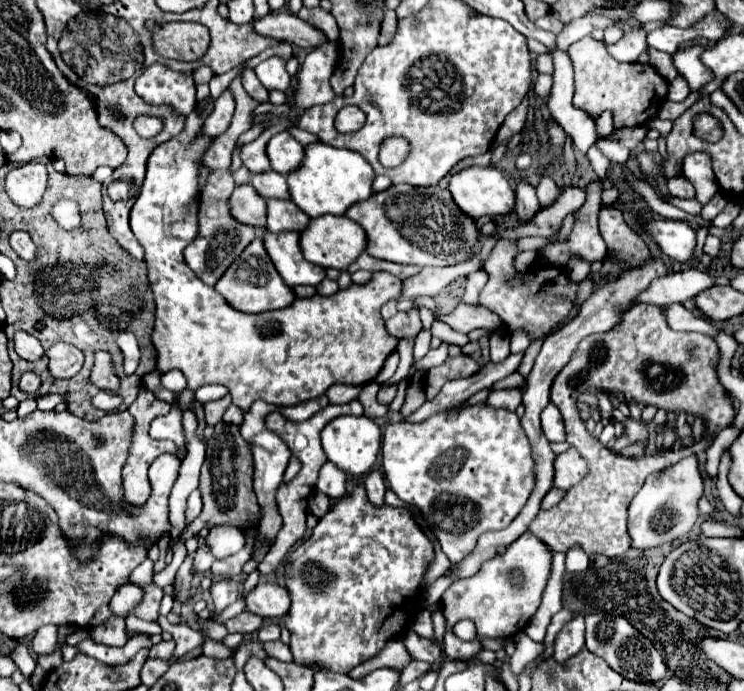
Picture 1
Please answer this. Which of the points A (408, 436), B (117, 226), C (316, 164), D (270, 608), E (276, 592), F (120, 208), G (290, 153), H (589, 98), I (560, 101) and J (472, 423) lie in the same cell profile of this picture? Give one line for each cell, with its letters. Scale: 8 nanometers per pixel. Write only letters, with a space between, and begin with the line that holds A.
A J
B F
C
D E
G
H
I

